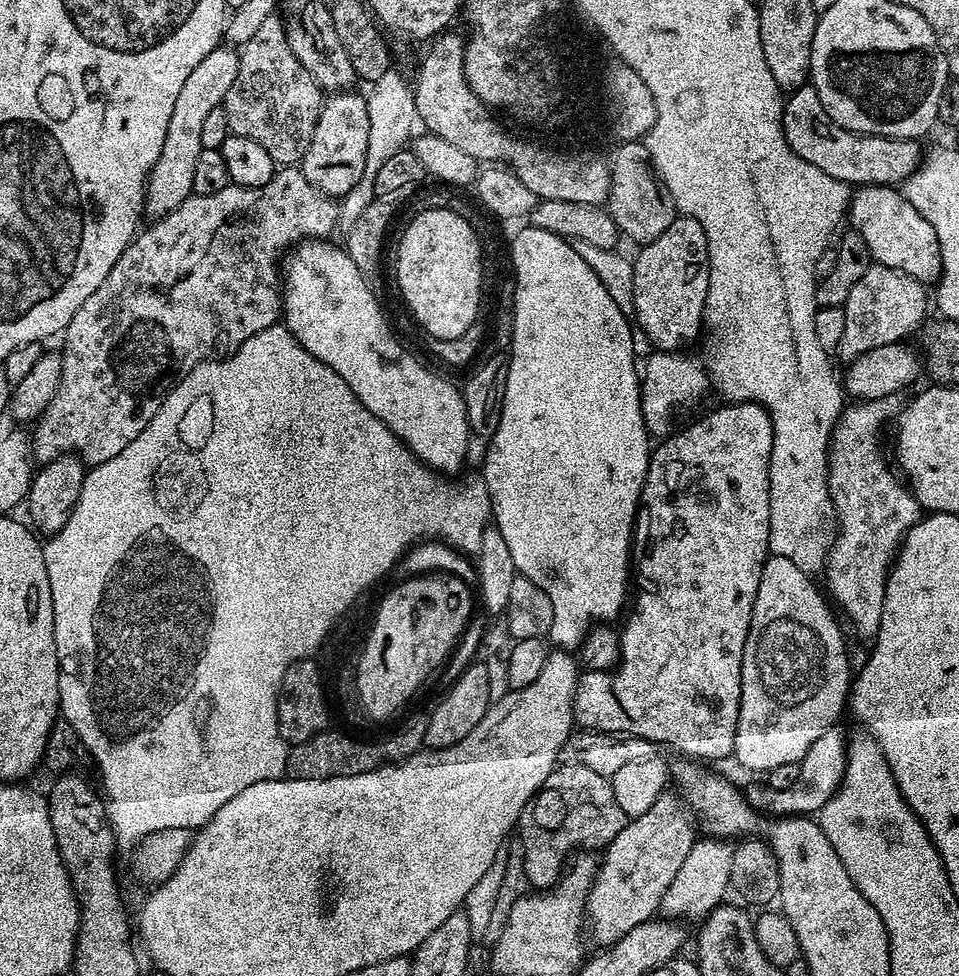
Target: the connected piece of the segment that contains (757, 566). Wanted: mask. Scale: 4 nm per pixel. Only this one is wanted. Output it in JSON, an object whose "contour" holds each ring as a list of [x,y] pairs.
{"contour":[[[736,402],[736,403],[733,403],[733,404],[732,404],[732,405],[731,405],[731,406],[724,406],[724,407],[728,407],[728,408],[716,408],[716,409],[714,409],[714,410],[713,410],[713,412],[712,412],[712,413],[710,413],[710,414],[709,414],[709,416],[704,416],[704,417],[702,417],[702,418],[701,418],[701,420],[696,420],[696,421],[694,421],[694,422],[693,422],[693,424],[692,424],[692,425],[690,425],[690,426],[689,426],[689,428],[688,428],[688,429],[686,429],[686,430],[685,430],[685,432],[679,432],[679,430],[676,430],[676,431],[673,431],[673,432],[672,432],[672,433],[671,433],[671,434],[669,434],[669,435],[667,435],[667,436],[665,436],[665,437],[663,437],[663,439],[661,439],[661,440],[660,440],[660,441],[659,441],[659,443],[657,443],[657,444],[660,444],[660,445],[658,445],[658,446],[657,446],[657,448],[656,448],[656,445],[655,445],[655,447],[653,447],[653,448],[652,448],[652,449],[651,449],[651,452],[650,452],[650,455],[649,455],[649,457],[648,457],[648,473],[647,473],[647,474],[646,474],[646,478],[645,478],[645,479],[644,479],[644,488],[643,488],[643,490],[642,490],[642,491],[641,491],[641,492],[639,492],[639,493],[638,493],[638,507],[637,507],[637,510],[636,510],[636,523],[635,523],[635,525],[634,525],[634,576],[635,576],[635,580],[634,580],[634,584],[635,584],[635,587],[636,587],[636,584],[637,584],[637,586],[638,586],[638,587],[640,587],[640,592],[641,592],[641,596],[640,596],[640,597],[638,597],[638,598],[637,598],[637,600],[636,600],[636,605],[634,605],[634,604],[635,604],[635,600],[634,600],[634,603],[633,603],[633,604],[632,604],[632,605],[631,605],[631,608],[632,608],[632,607],[633,607],[633,608],[632,608],[632,613],[630,613],[630,612],[631,612],[631,608],[630,608],[630,611],[629,611],[629,612],[628,612],[628,613],[627,613],[627,616],[628,616],[628,615],[629,615],[629,616],[628,616],[628,621],[626,621],[626,620],[627,620],[627,616],[626,616],[626,619],[625,619],[625,620],[624,620],[624,621],[623,621],[623,624],[624,624],[624,623],[625,623],[625,624],[624,624],[624,628],[623,628],[623,627],[621,627],[621,628],[620,628],[620,629],[619,629],[619,633],[620,633],[620,663],[619,663],[619,664],[617,664],[617,665],[616,665],[616,667],[615,667],[615,669],[614,669],[614,670],[613,670],[613,671],[611,671],[611,672],[589,672],[589,671],[587,671],[587,670],[584,670],[584,671],[581,671],[581,672],[580,672],[580,673],[579,673],[579,676],[578,676],[578,679],[577,679],[577,682],[576,682],[576,693],[575,693],[575,694],[574,694],[574,702],[573,702],[573,703],[572,703],[572,714],[573,714],[573,717],[574,717],[574,720],[575,720],[575,723],[576,723],[576,724],[577,724],[577,725],[579,725],[579,727],[580,727],[580,728],[581,728],[581,729],[584,729],[584,730],[587,730],[587,731],[589,731],[589,732],[615,732],[615,733],[617,733],[617,734],[623,734],[623,735],[626,735],[626,736],[637,736],[637,737],[638,737],[638,738],[646,738],[646,739],[647,739],[647,740],[650,740],[650,741],[652,741],[652,743],[653,743],[653,744],[655,744],[655,745],[657,745],[657,746],[663,746],[663,744],[669,744],[669,746],[670,746],[670,747],[672,747],[672,748],[677,748],[677,750],[678,750],[678,751],[680,751],[680,752],[684,752],[684,753],[680,753],[680,754],[683,754],[683,755],[684,755],[684,756],[685,756],[685,757],[688,757],[688,758],[695,758],[695,759],[696,759],[696,760],[697,760],[697,761],[700,761],[700,762],[706,762],[706,761],[704,761],[704,760],[724,760],[724,759],[726,759],[726,758],[727,758],[727,756],[728,756],[728,759],[729,759],[729,757],[731,757],[731,756],[732,756],[732,755],[733,755],[733,753],[735,753],[735,751],[736,751],[736,731],[737,731],[737,730],[738,730],[738,714],[739,714],[739,713],[740,713],[740,695],[741,695],[741,694],[742,694],[742,662],[743,662],[743,658],[744,658],[744,651],[745,651],[745,650],[746,650],[746,638],[747,638],[747,637],[748,637],[748,631],[749,631],[749,630],[750,630],[750,622],[751,622],[751,621],[752,621],[752,611],[753,611],[753,610],[754,610],[754,602],[755,602],[755,601],[756,601],[756,599],[757,599],[757,598],[758,598],[758,582],[759,582],[759,581],[760,581],[760,579],[761,579],[761,578],[762,578],[762,570],[763,570],[763,569],[764,569],[764,564],[765,564],[765,563],[766,563],[766,562],[767,562],[767,560],[768,560],[768,557],[769,557],[769,555],[770,555],[770,553],[769,553],[769,550],[768,550],[768,539],[769,539],[769,538],[770,538],[770,494],[769,494],[769,493],[768,493],[768,491],[769,491],[769,490],[770,490],[770,454],[771,454],[771,453],[772,453],[772,443],[773,443],[773,442],[774,442],[774,430],[773,430],[773,429],[772,429],[772,415],[770,415],[770,413],[768,413],[768,411],[767,411],[767,410],[766,410],[766,409],[765,409],[765,408],[764,408],[764,407],[762,407],[762,405],[761,405],[761,404],[750,404],[750,403],[747,403],[747,402]]]}

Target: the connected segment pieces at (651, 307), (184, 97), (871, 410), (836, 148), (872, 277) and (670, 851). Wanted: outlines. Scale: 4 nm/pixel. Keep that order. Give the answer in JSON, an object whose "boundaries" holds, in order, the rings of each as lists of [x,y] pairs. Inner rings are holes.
{"boundaries":[[[[677,215],[677,218],[674,222],[670,222],[670,226],[666,226],[666,231],[663,234],[658,234],[658,238],[654,238],[654,242],[650,242],[649,244],[643,245],[639,249],[640,252],[637,256],[634,256],[632,260],[632,269],[634,270],[634,310],[636,311],[636,315],[634,317],[635,323],[638,325],[639,331],[644,332],[650,338],[650,342],[654,345],[659,351],[662,352],[679,352],[681,350],[687,349],[687,344],[691,342],[692,339],[695,338],[696,335],[699,334],[700,328],[702,332],[702,325],[705,323],[704,319],[704,307],[706,306],[706,294],[708,293],[708,279],[710,278],[710,270],[708,269],[708,243],[706,242],[706,230],[702,230],[702,222],[698,222],[694,218],[690,218],[689,216]]],[[[218,46],[190,70],[186,82],[174,101],[174,110],[170,113],[170,126],[166,126],[166,142],[162,142],[162,154],[148,171],[148,183],[144,194],[144,212],[159,218],[170,214],[187,197],[192,195],[194,165],[198,163],[198,154],[202,146],[202,126],[213,119],[212,111],[224,103],[234,78],[238,78],[240,54],[235,47]]],[[[894,395],[881,400],[849,403],[832,432],[832,447],[828,457],[828,489],[832,494],[832,505],[836,508],[838,531],[836,540],[828,551],[822,575],[828,579],[826,592],[834,604],[836,599],[835,607],[848,615],[848,620],[856,627],[858,635],[868,638],[875,638],[880,629],[882,606],[886,598],[886,582],[889,571],[897,559],[900,545],[904,543],[904,533],[922,518],[921,506],[913,496],[911,488],[895,471],[892,473],[888,469],[888,464],[884,461],[884,452],[880,449],[880,431],[888,419],[891,421],[899,413],[902,407],[900,399],[899,395]]],[[[811,83],[791,89],[790,95],[784,101],[782,126],[786,142],[790,142],[798,158],[810,162],[810,166],[818,166],[818,170],[826,170],[830,178],[838,178],[849,186],[898,186],[922,163],[922,148],[920,152],[921,145],[915,140],[867,136],[838,126],[838,122],[834,122],[830,114],[826,114],[826,106],[822,106],[822,98],[818,98],[818,90],[814,90]]],[[[872,263],[866,274],[854,282],[854,290],[850,290],[850,298],[846,298],[842,306],[846,314],[846,331],[842,334],[838,356],[844,362],[851,362],[870,350],[878,350],[878,346],[907,341],[908,335],[912,331],[913,335],[925,323],[928,304],[930,308],[929,289],[919,280],[890,266]]],[[[665,790],[646,814],[631,817],[603,849],[586,905],[586,932],[590,940],[592,936],[593,942],[600,944],[596,946],[617,944],[634,926],[661,911],[660,903],[666,890],[670,890],[670,882],[674,882],[682,862],[686,862],[686,854],[690,854],[698,839],[694,813],[685,797],[677,795]]]]}

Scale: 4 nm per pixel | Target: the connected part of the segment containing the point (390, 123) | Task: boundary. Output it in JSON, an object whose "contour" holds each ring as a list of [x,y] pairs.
{"contour":[[[396,70],[382,74],[382,78],[375,80],[371,88],[372,93],[367,93],[366,96],[370,114],[370,142],[366,146],[366,170],[362,178],[358,178],[357,185],[338,200],[338,224],[344,230],[354,226],[354,222],[361,218],[364,208],[377,199],[374,178],[378,178],[382,162],[386,162],[386,158],[394,158],[394,154],[401,152],[413,135],[412,127],[417,127],[418,124],[413,85],[409,81],[407,84]]]}

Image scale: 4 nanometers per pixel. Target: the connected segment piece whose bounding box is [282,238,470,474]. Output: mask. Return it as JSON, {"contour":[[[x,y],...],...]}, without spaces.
{"contour":[[[327,239],[303,241],[287,253],[282,264],[282,323],[291,330],[294,338],[318,362],[330,366],[354,390],[354,394],[387,428],[402,440],[416,459],[440,474],[456,472],[464,464],[468,452],[470,429],[464,405],[464,394],[448,380],[435,376],[424,364],[419,364],[400,345],[392,333],[378,296],[371,292],[365,278],[343,247],[328,244]]]}

